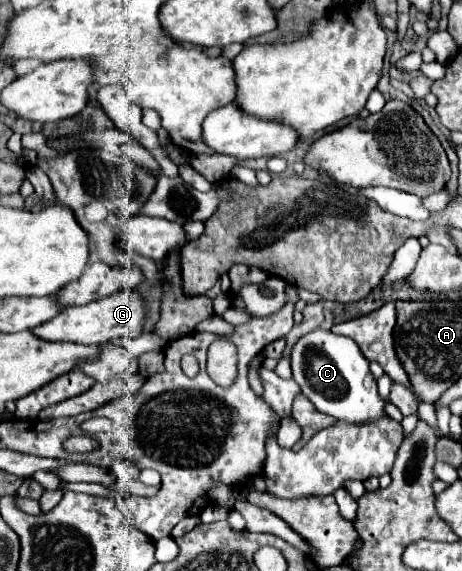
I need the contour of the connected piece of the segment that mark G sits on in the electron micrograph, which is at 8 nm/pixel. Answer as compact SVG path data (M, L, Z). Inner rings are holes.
M121 290L107 298L89 302L85 306L63 308L55 318L43 322L41 326L35 326L31 332L37 338L47 342L73 342L73 344L93 346L93 344L103 344L121 336L137 338L141 334L143 320L145 320L145 308L143 308L141 296L135 290Z

